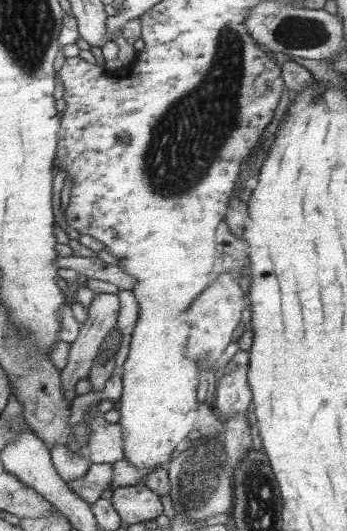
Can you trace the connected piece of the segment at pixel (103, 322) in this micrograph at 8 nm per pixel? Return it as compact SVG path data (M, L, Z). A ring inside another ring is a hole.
M101 292L94 295L89 307L88 319L83 323L78 340L71 344L68 365L61 370L61 378L67 400L72 401L77 396L76 385L78 385L78 381L84 379L84 377L89 377L96 358L98 358L98 352L100 352L100 348L104 344L104 340L106 340L113 329L116 328L116 325L118 325L118 313L120 313L120 299L118 299L118 294L114 295L114 293Z

